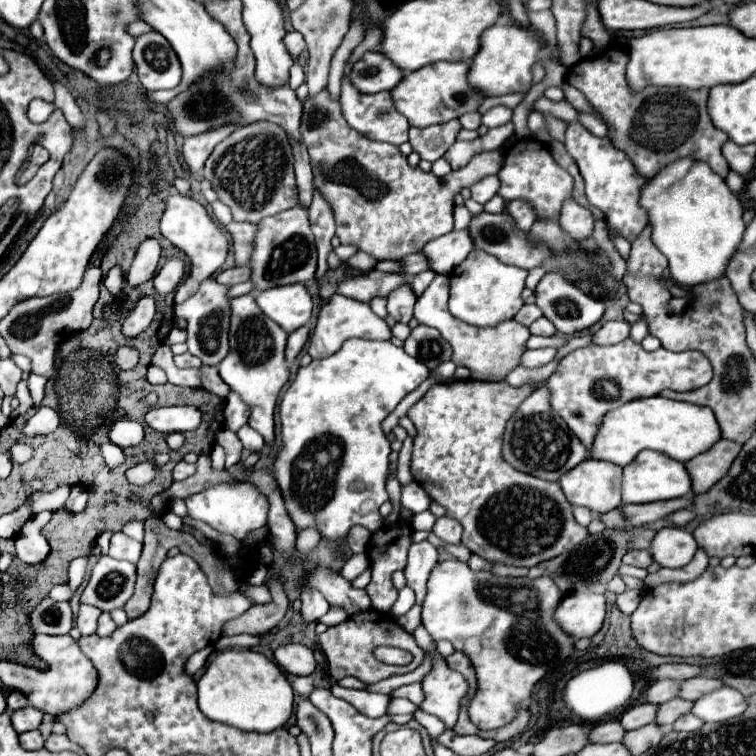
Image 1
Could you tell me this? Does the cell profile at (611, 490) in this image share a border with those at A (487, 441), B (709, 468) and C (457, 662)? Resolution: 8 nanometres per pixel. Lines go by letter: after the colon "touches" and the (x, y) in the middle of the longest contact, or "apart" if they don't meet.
A: touches (564, 494)
B: apart
C: apart

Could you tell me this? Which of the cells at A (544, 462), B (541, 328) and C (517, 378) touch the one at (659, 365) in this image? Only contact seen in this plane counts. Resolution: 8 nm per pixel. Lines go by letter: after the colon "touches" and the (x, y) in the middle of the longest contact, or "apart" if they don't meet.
A: touches (564, 420)
B: apart
C: touches (552, 372)

